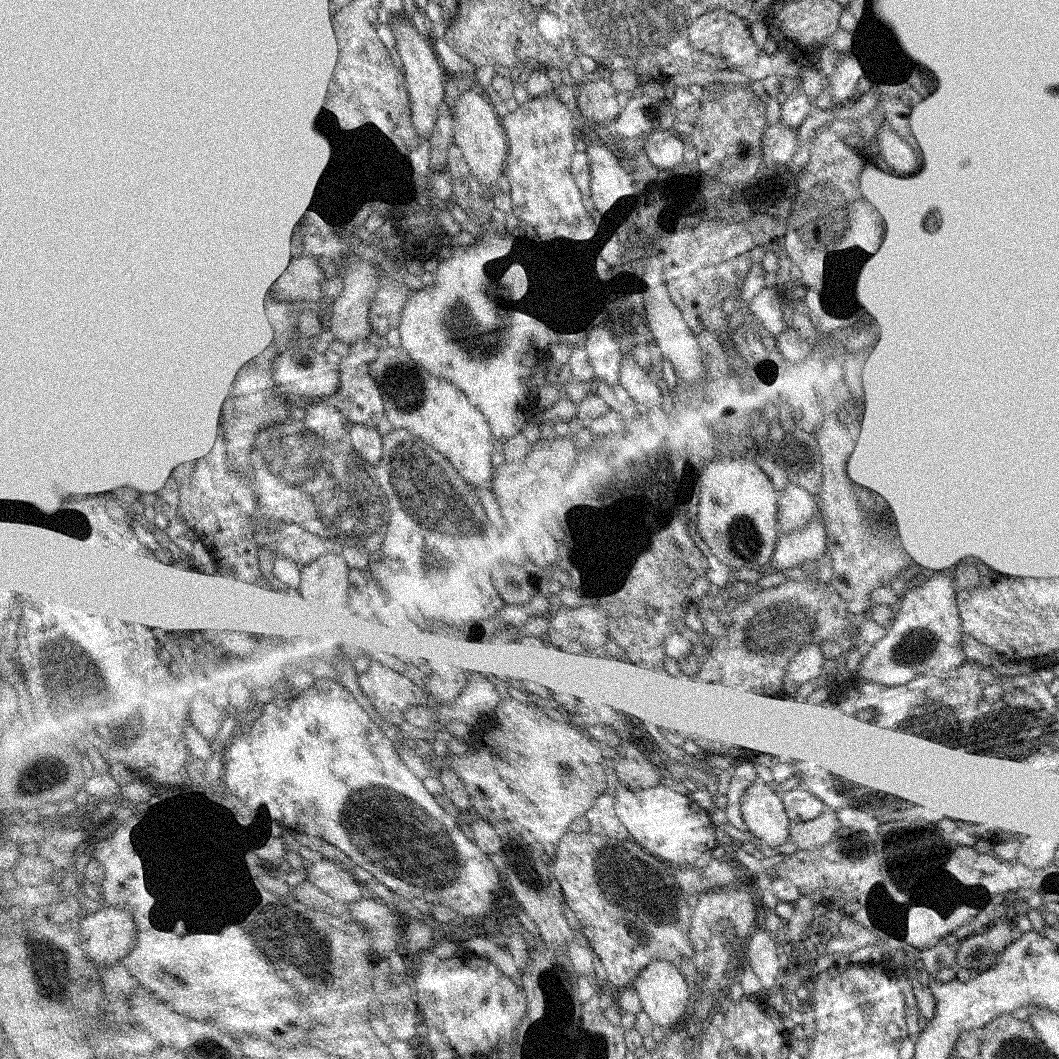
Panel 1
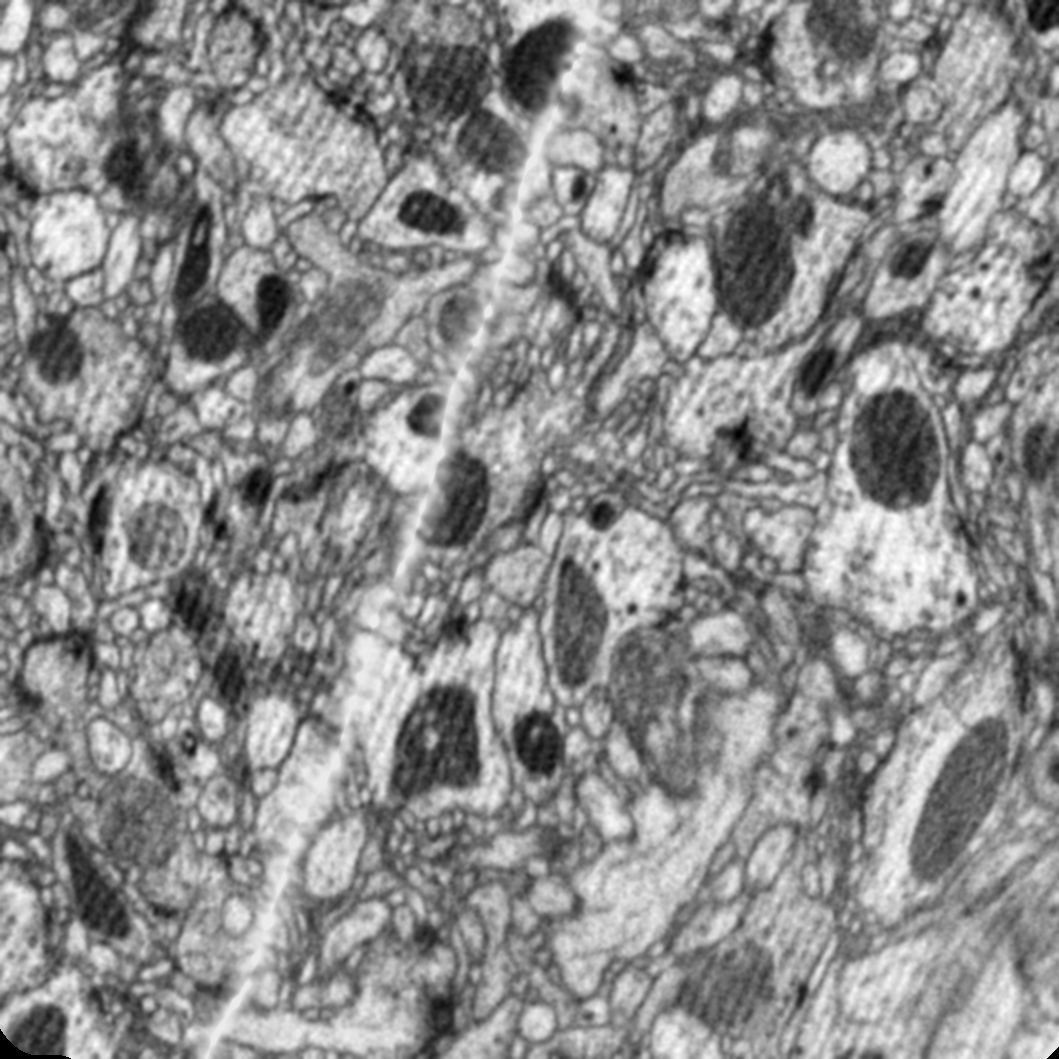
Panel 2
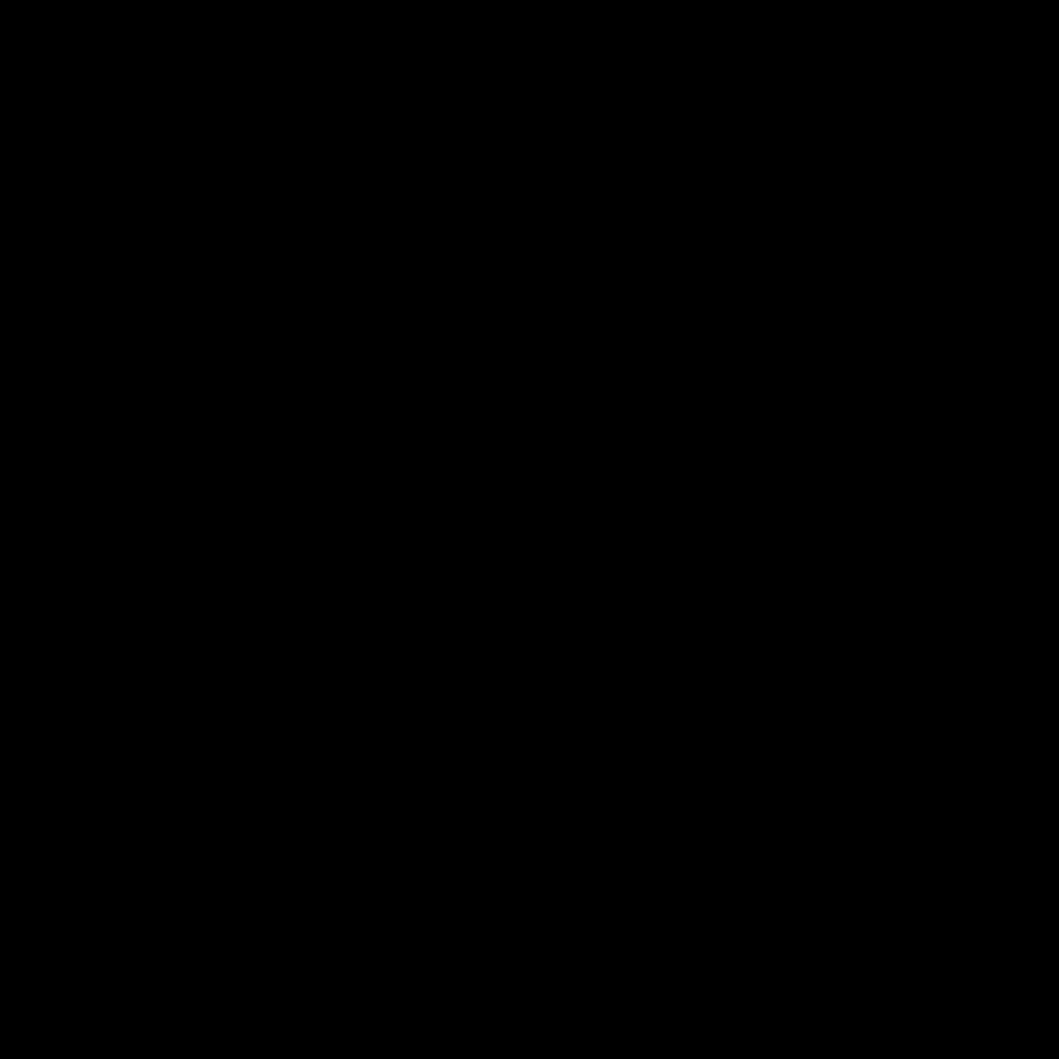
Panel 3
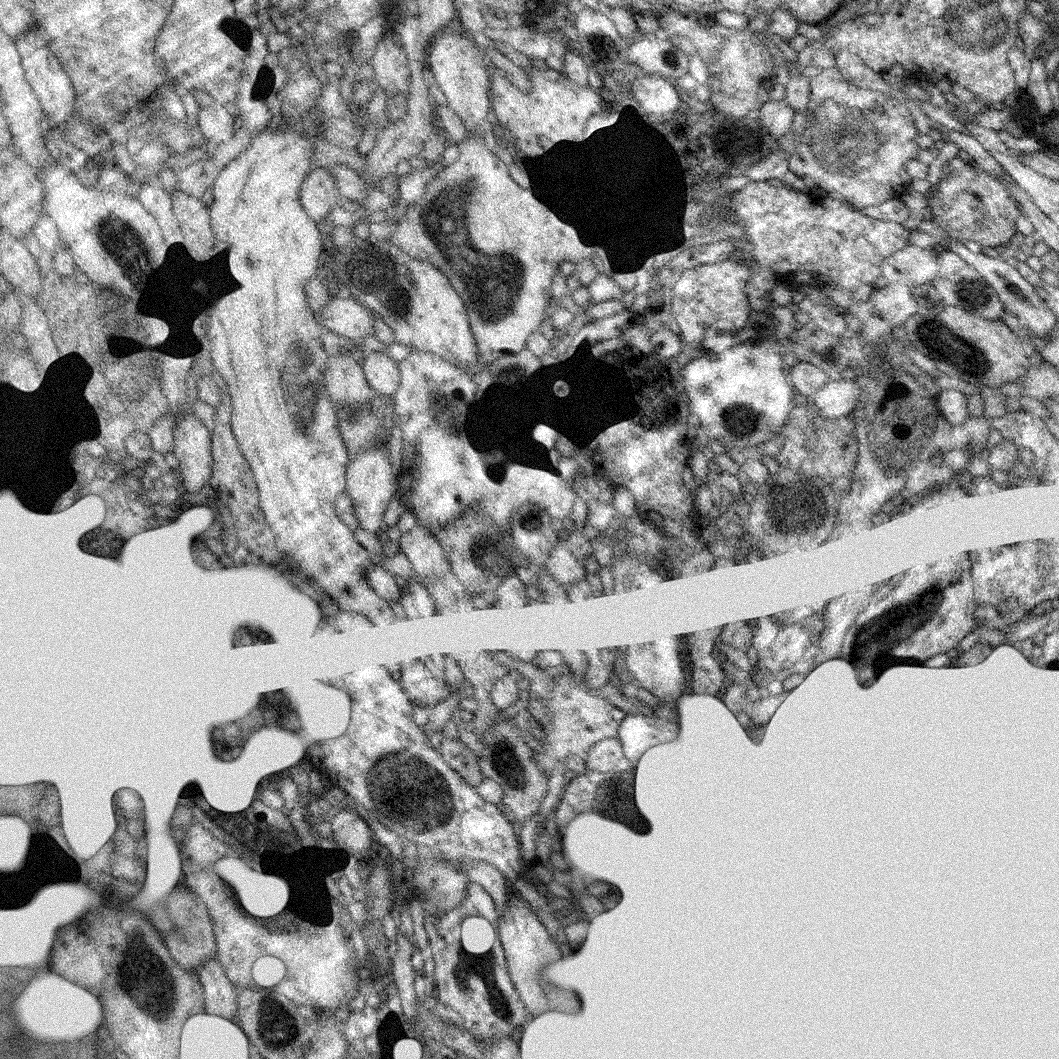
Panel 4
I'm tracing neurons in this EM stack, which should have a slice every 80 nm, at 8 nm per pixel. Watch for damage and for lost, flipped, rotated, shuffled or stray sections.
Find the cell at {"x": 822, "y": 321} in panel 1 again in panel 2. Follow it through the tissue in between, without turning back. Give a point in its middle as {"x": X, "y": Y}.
{"x": 186, "y": 458}

